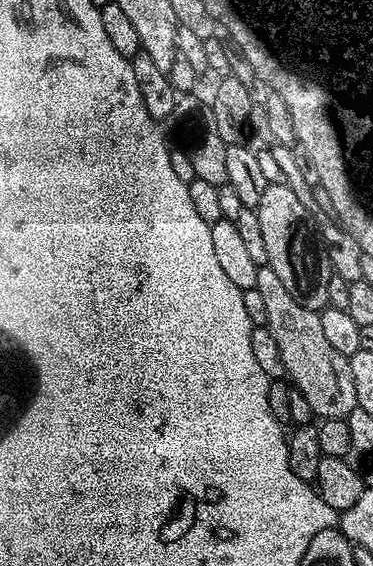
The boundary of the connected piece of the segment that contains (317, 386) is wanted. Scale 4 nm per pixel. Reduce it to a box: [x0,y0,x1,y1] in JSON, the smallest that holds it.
[256,264,357,419]

